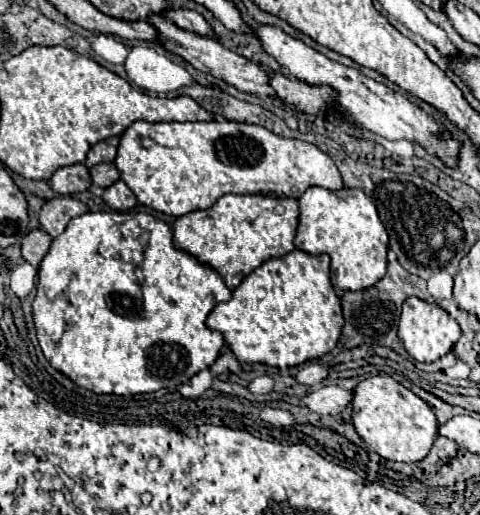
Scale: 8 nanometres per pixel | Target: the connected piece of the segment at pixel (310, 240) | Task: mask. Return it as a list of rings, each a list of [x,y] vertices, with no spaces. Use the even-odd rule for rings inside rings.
[[[309,187],[299,199],[299,225],[295,247],[307,253],[327,253],[331,257],[331,283],[343,291],[361,291],[383,279],[387,269],[389,235],[377,215],[375,205],[361,189],[329,191]]]

